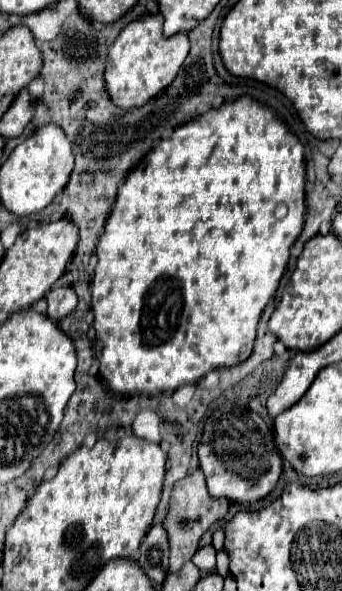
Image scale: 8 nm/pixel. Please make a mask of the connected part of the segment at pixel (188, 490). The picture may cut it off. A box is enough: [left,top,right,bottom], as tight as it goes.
[163,469,229,571]

